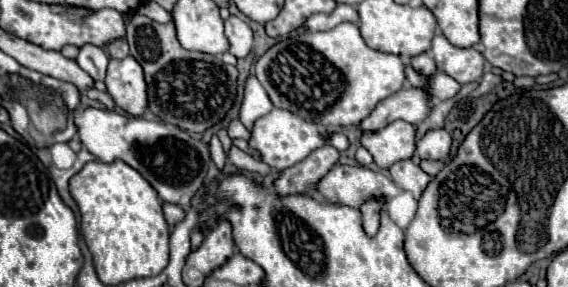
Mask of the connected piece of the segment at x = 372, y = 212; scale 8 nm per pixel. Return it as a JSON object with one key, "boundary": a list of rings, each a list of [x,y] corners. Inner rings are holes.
{"boundary":[[[372,199],[372,201],[366,201],[360,211],[362,211],[362,219],[364,219],[364,229],[368,235],[376,235],[378,231],[378,225],[380,225],[380,209],[386,209],[384,203]]]}

